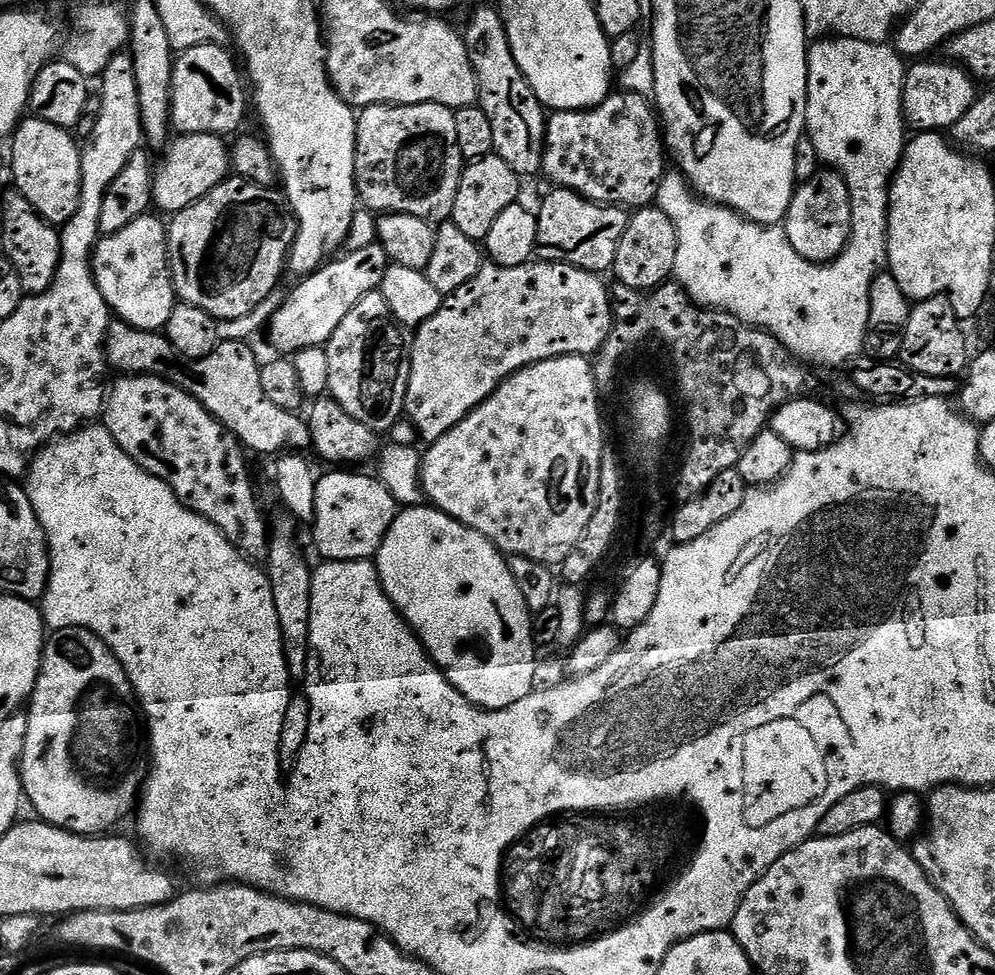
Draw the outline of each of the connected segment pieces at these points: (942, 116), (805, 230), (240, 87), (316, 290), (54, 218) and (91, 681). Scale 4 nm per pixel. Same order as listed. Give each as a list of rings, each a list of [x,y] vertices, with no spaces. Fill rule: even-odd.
[[[936,58],[913,63],[916,65],[913,68],[911,65],[904,74],[902,94],[904,123],[916,134],[952,129],[962,118],[962,114],[966,114],[966,110],[974,106],[978,95],[977,81],[972,79],[965,68],[947,59],[944,59],[945,61],[932,59]]]
[[[821,170],[803,181],[792,195],[782,227],[790,246],[815,264],[828,264],[844,252],[852,233],[852,192],[835,170]]]
[[[207,44],[194,46],[175,57],[171,127],[177,133],[214,134],[228,138],[243,129],[240,127],[244,124],[244,115],[250,112],[250,100],[244,97],[246,80],[241,65],[240,68],[236,65],[237,57],[230,53],[228,48]]]
[[[377,242],[370,246],[362,246],[362,250],[345,251],[335,258],[329,259],[315,272],[303,277],[299,281],[300,285],[289,294],[288,301],[284,305],[281,303],[272,319],[268,321],[266,336],[272,339],[273,346],[280,351],[277,353],[295,354],[307,348],[324,348],[328,339],[334,334],[334,330],[338,330],[338,325],[345,320],[346,314],[350,314],[350,310],[354,310],[354,306],[358,306],[358,302],[362,302],[362,298],[366,298],[366,294],[379,289],[380,283],[384,281],[384,271],[389,266],[390,261],[386,250],[382,250],[382,246]]]
[[[25,118],[20,121],[10,137],[12,144],[12,180],[15,191],[20,192],[43,220],[53,226],[62,226],[70,218],[74,218],[74,210],[78,210],[80,201],[80,183],[82,182],[82,148],[75,135],[69,129],[59,128],[45,120]]]
[[[61,628],[47,637],[36,689],[26,708],[26,746],[20,759],[20,781],[37,817],[79,836],[107,833],[137,807],[146,779],[140,773],[142,713],[136,690],[116,655],[85,628]]]

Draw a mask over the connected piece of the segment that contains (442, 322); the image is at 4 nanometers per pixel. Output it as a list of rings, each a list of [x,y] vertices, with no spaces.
[[[537,259],[535,262],[513,268],[488,262],[480,267],[478,274],[474,274],[474,278],[470,278],[470,282],[466,282],[466,286],[458,286],[458,290],[454,290],[450,295],[443,297],[440,301],[440,309],[429,320],[422,322],[419,328],[415,329],[410,340],[412,361],[410,362],[410,382],[406,390],[404,410],[406,419],[416,427],[417,437],[421,441],[424,440],[425,445],[433,444],[438,438],[442,438],[442,434],[446,434],[446,430],[458,426],[458,422],[462,422],[462,418],[466,418],[466,414],[470,414],[479,404],[486,402],[486,398],[490,394],[494,394],[494,390],[498,386],[502,386],[502,382],[506,382],[506,378],[510,378],[526,366],[546,362],[550,358],[558,358],[559,356],[595,357],[612,329],[612,294],[609,285],[604,285],[604,279],[603,275],[587,272],[569,264],[555,264],[552,260]]]

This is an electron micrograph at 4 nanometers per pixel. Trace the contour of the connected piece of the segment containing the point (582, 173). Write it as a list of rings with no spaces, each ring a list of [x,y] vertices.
[[[616,90],[593,108],[580,108],[577,112],[553,111],[548,116],[542,176],[549,180],[549,185],[576,192],[596,204],[614,204],[625,210],[635,210],[649,207],[655,201],[666,171],[664,156],[666,160],[662,125],[653,105],[638,94]]]

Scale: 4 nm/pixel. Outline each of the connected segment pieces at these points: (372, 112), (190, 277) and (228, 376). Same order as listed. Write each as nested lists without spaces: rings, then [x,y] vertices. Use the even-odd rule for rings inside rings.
[[[375,104],[363,109],[356,122],[356,194],[373,214],[410,214],[429,222],[444,222],[454,210],[460,176],[466,161],[458,150],[455,111],[441,104]]]
[[[239,178],[224,180],[210,194],[194,202],[186,210],[175,213],[167,225],[168,265],[176,295],[198,310],[206,310],[216,321],[242,318],[254,306],[269,299],[290,260],[292,243],[296,240],[298,221],[288,206],[283,191],[275,187],[263,188]]]
[[[117,319],[108,325],[108,337],[104,340],[104,357],[108,359],[109,369],[116,371],[117,368],[117,373],[133,376],[157,376],[186,390],[186,394],[190,394],[195,400],[206,406],[206,410],[215,420],[222,422],[222,426],[227,432],[233,432],[236,439],[249,453],[261,452],[262,455],[269,456],[269,458],[287,453],[289,450],[295,450],[300,454],[307,453],[312,447],[307,423],[295,412],[278,410],[278,406],[274,406],[274,402],[270,402],[270,398],[266,398],[266,394],[262,390],[262,374],[260,373],[262,360],[261,357],[256,357],[252,346],[251,343],[243,340],[238,342],[222,340],[216,345],[213,352],[206,354],[206,358],[188,361],[187,358],[178,354],[178,350],[174,350],[174,346],[168,341],[167,336],[160,332],[138,330],[127,324],[126,321]]]

